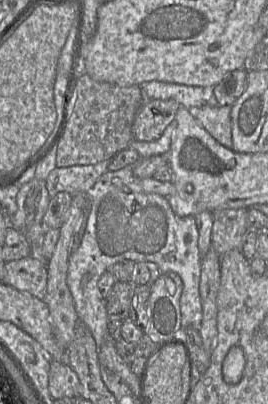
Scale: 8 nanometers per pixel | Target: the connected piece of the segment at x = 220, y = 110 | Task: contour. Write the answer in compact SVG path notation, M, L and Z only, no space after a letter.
M208 104L194 110L194 115L203 128L221 145L232 149L232 121L230 106Z

